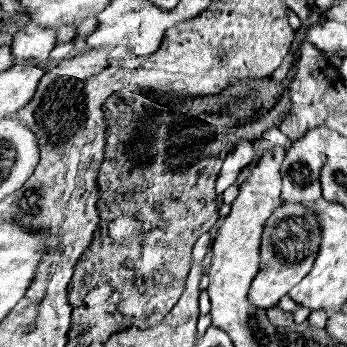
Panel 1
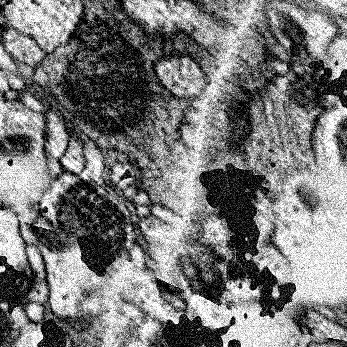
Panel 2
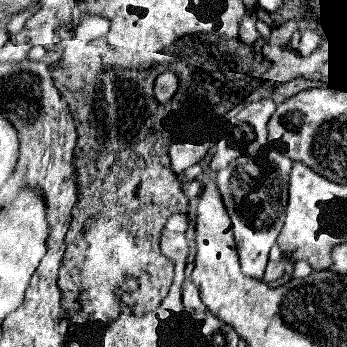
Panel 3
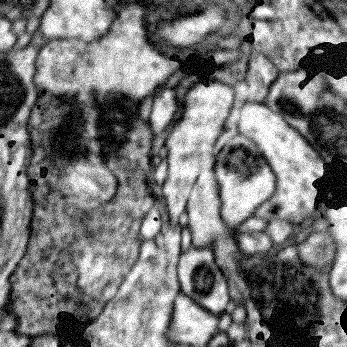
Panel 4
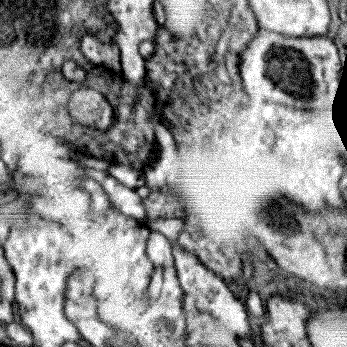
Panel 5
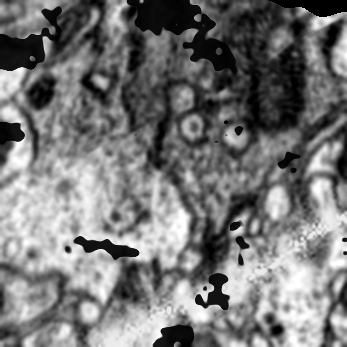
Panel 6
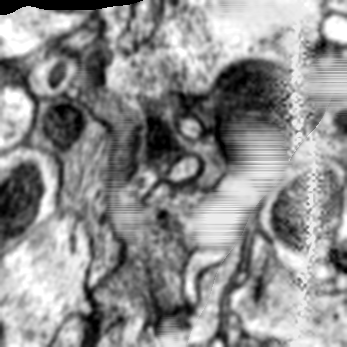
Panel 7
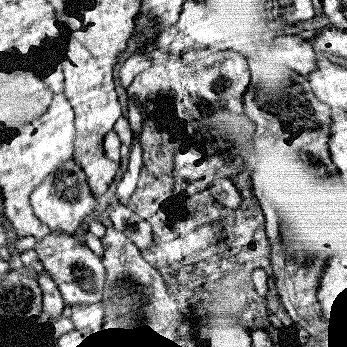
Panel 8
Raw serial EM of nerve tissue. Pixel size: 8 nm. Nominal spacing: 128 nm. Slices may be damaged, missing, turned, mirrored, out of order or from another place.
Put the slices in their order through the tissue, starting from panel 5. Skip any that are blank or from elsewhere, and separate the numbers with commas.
5, 6, 2, 7, 3, 1, 4, 8

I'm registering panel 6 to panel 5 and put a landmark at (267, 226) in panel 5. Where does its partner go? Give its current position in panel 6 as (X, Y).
(79, 271)

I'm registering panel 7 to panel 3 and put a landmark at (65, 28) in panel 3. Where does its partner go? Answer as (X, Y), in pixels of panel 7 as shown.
(128, 69)

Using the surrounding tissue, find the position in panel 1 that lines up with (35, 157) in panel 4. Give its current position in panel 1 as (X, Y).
(97, 177)

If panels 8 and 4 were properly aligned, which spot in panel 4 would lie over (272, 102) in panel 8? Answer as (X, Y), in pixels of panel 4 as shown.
(0, 109)

